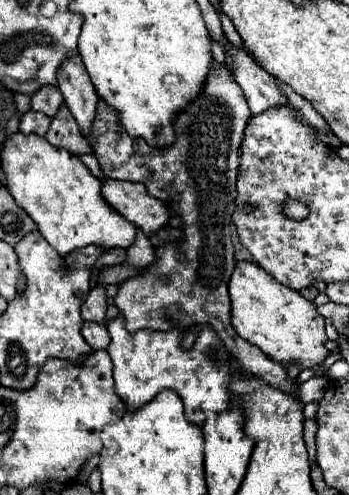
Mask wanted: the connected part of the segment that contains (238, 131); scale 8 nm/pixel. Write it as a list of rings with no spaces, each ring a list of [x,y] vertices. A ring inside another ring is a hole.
[[[214,59],[200,95],[172,121],[176,141],[168,147],[152,147],[144,139],[132,139],[122,131],[118,111],[108,107],[104,99],[98,101],[96,117],[86,139],[90,141],[102,173],[122,181],[144,181],[152,197],[166,197],[166,203],[178,207],[184,223],[184,239],[180,243],[160,245],[156,249],[156,261],[136,277],[126,279],[114,301],[130,333],[146,327],[170,331],[194,323],[210,323],[238,365],[290,397],[300,399],[298,381],[288,377],[284,365],[236,335],[230,323],[228,281],[236,263],[234,245],[230,241],[230,217],[236,199],[238,151],[250,117],[252,113],[248,111],[248,103],[244,103],[244,93],[234,81],[234,75],[226,63]],[[136,143],[138,151],[134,151]]]

